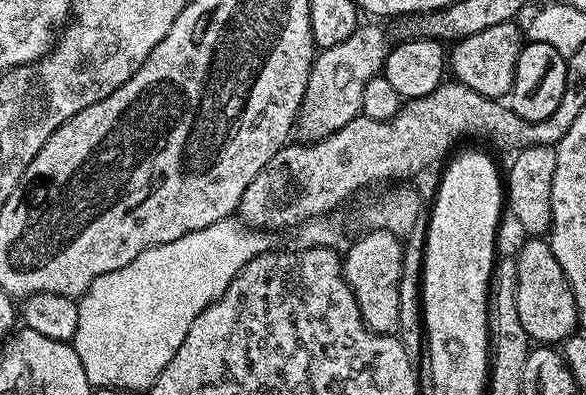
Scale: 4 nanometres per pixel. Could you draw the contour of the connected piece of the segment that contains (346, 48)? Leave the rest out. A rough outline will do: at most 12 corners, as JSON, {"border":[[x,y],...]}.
{"border":[[366,23],[321,49],[297,135],[323,140],[360,115],[383,71],[385,30]]}

